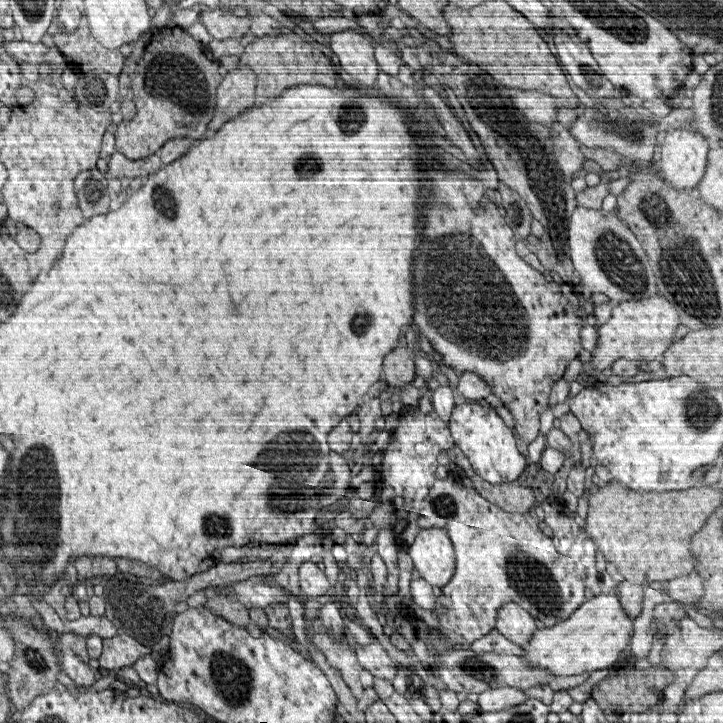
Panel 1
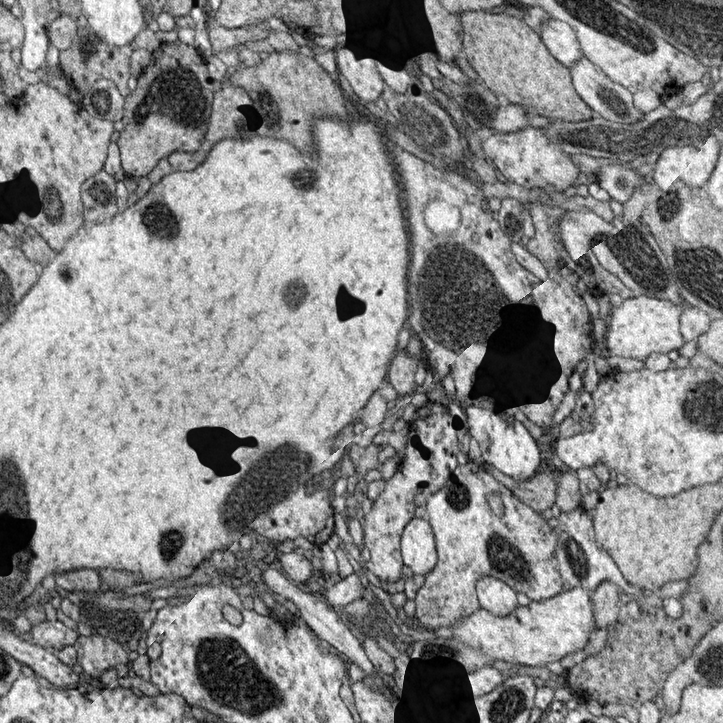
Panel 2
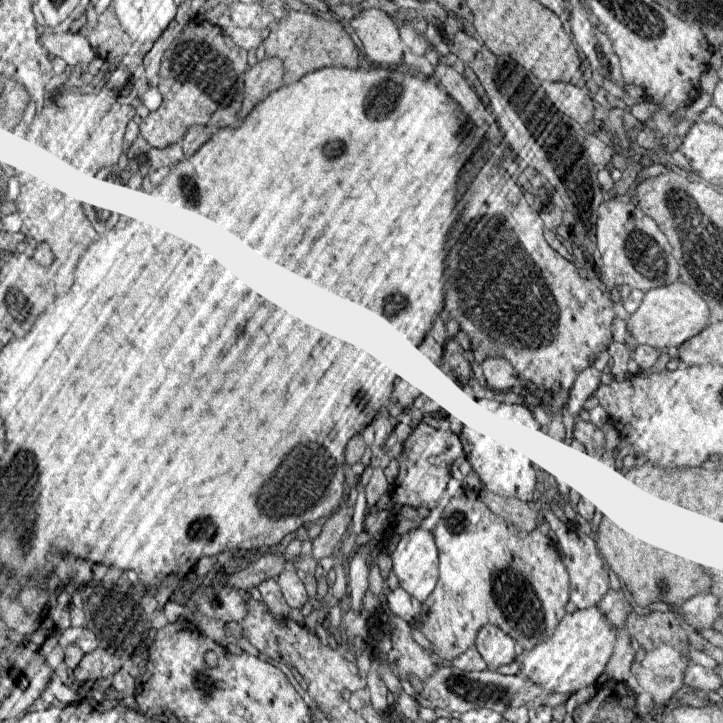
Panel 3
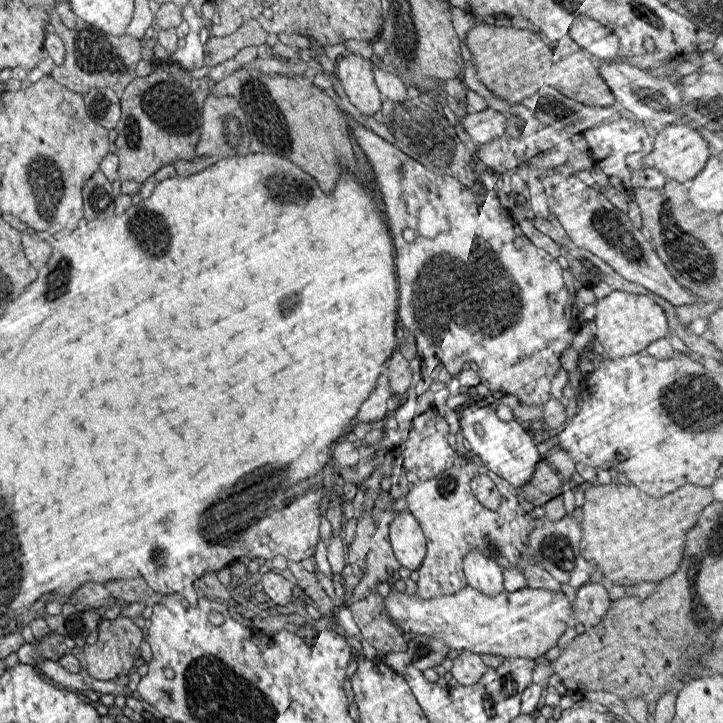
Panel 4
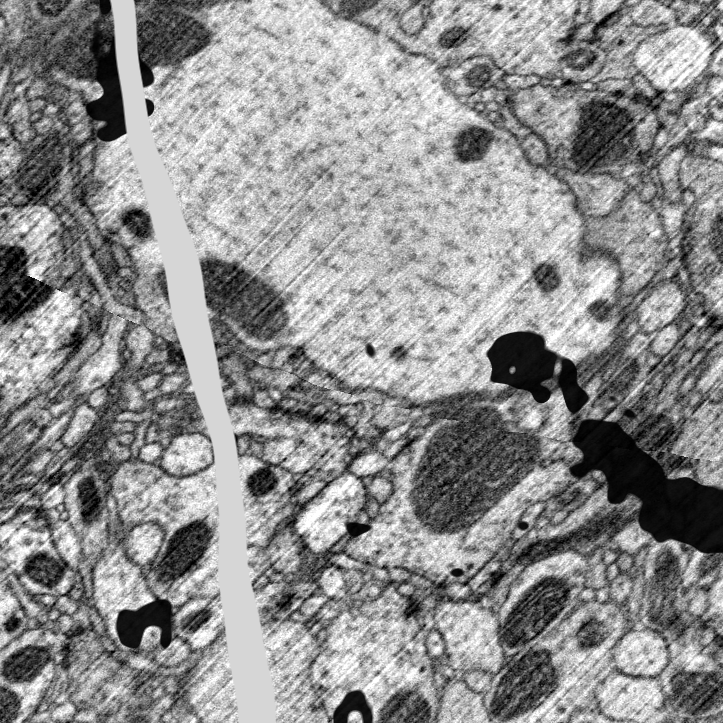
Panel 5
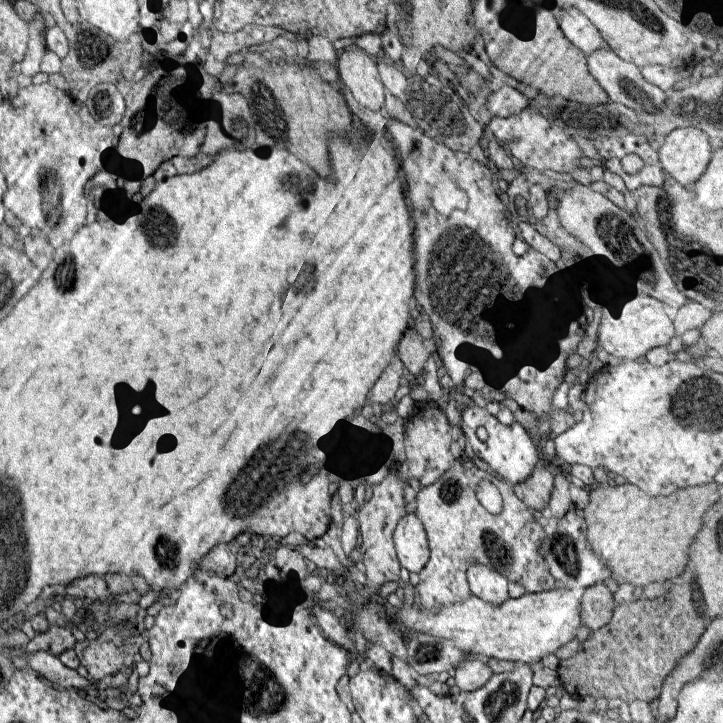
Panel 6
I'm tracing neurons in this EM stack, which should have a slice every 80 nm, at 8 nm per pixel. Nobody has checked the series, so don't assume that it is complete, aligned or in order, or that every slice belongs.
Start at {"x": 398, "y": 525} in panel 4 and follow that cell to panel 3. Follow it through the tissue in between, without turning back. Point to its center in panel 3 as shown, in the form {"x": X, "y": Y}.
{"x": 416, "y": 560}

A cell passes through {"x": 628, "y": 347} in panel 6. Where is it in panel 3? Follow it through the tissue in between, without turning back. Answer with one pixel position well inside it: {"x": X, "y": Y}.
{"x": 670, "y": 316}

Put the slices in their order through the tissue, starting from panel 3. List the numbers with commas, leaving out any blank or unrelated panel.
3, 1, 5, 2, 6, 4

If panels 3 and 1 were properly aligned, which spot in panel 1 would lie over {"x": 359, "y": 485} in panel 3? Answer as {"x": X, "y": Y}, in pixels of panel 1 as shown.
{"x": 348, "y": 474}

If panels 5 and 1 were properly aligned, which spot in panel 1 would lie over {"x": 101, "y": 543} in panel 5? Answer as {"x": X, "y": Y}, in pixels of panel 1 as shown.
{"x": 502, "y": 660}

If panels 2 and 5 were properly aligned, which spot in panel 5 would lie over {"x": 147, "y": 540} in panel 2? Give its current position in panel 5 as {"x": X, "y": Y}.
{"x": 127, "y": 187}

